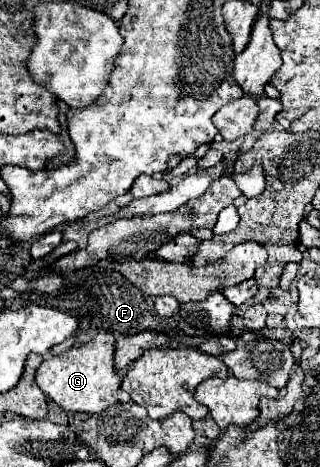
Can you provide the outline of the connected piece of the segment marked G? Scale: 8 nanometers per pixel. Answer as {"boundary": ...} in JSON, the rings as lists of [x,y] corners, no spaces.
{"boundary":[[[98,334],[88,344],[72,346],[64,354],[46,358],[36,370],[36,382],[40,390],[46,396],[50,396],[60,408],[68,412],[100,414],[116,402],[114,392],[120,388],[120,378],[114,372],[112,354],[114,354],[114,338]]]}

